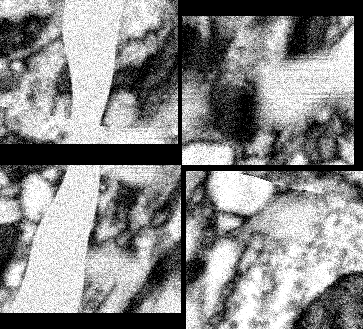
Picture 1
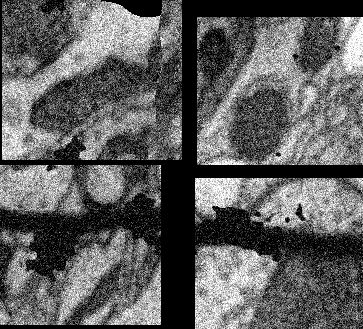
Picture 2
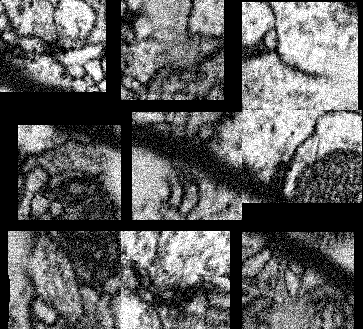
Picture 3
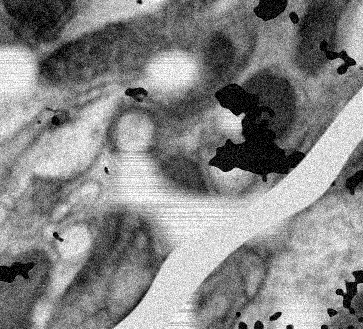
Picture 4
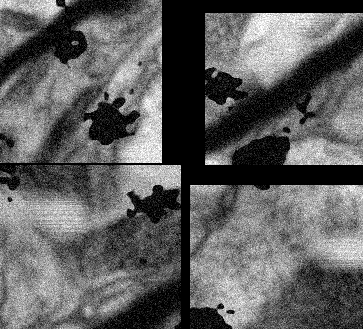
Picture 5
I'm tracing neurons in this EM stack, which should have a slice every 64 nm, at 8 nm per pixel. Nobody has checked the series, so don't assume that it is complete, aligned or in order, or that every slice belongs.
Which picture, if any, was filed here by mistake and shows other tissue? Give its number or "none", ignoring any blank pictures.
3

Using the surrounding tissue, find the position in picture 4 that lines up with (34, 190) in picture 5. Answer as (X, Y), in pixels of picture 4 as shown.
(25, 10)

